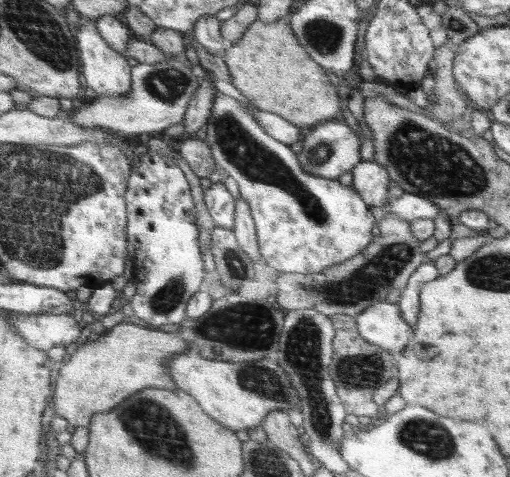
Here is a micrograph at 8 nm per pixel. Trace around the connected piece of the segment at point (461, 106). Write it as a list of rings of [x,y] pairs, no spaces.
[[[450,40],[439,46],[435,54],[436,68],[433,73],[436,85],[428,93],[427,104],[423,105],[425,114],[444,126],[460,118],[466,112],[467,106],[462,93],[457,89],[452,72],[455,54],[454,44]]]

